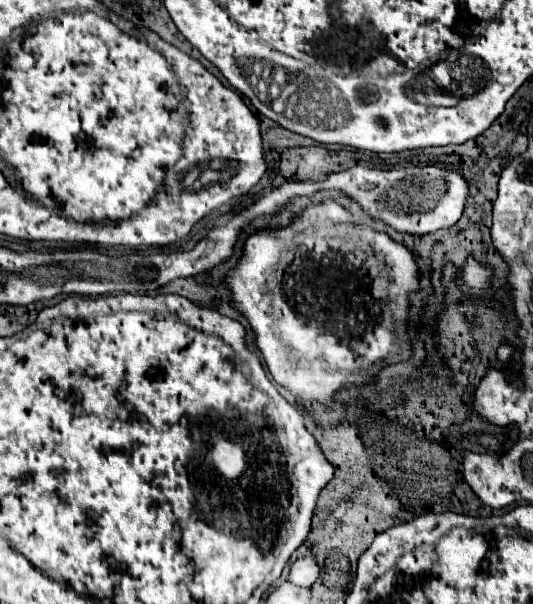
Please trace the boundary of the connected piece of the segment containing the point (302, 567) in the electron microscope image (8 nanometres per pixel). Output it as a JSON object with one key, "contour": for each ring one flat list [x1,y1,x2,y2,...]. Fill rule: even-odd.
{"contour":[[307,556,307,558,295,560,291,574,289,574,289,580,299,584,299,586,313,586,315,580,319,578,319,574,321,574,321,566,319,566,317,558]]}

